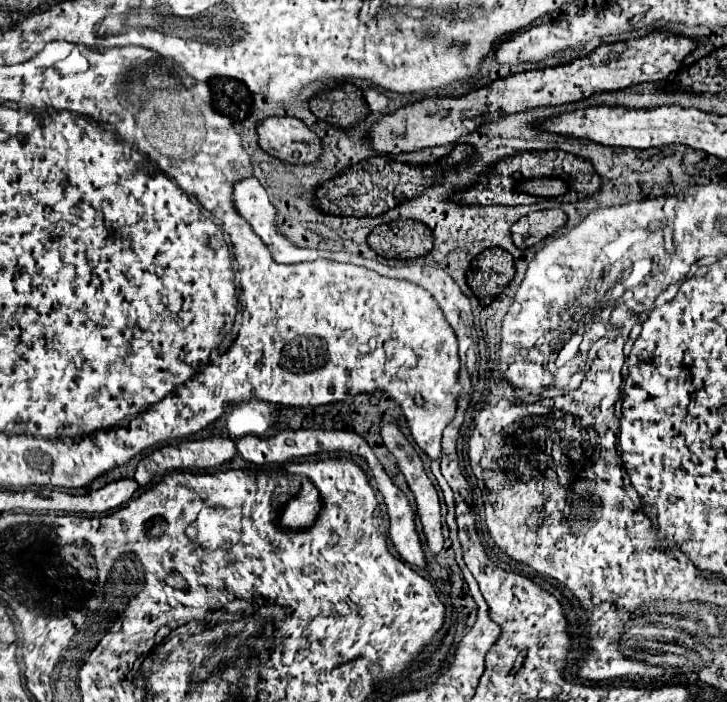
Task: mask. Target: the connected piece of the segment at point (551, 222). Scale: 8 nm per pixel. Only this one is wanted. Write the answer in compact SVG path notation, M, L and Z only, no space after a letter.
M539 210L523 216L511 226L511 236L517 248L529 248L547 236L553 236L567 224L563 210Z

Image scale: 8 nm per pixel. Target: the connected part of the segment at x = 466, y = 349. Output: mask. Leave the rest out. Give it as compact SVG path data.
M381 264L381 274L383 276L391 276L391 278L403 278L403 280L411 280L415 284L421 284L425 290L429 290L435 300L439 302L443 314L447 316L447 320L451 322L455 334L459 336L459 356L461 356L461 384L463 380L467 380L469 376L471 378L479 378L479 354L477 354L477 342L479 342L479 334L477 334L477 328L473 324L473 310L471 310L471 300L469 296L463 294L463 290L459 288L459 284L441 268L431 268L431 266L419 266L419 264L413 264L413 266L401 266L401 268L395 268L395 266L385 266Z

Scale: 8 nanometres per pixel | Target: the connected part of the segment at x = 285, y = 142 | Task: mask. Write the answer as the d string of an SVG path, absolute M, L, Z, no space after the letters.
M267 118L257 132L259 146L287 164L313 164L321 156L321 138L299 118Z

